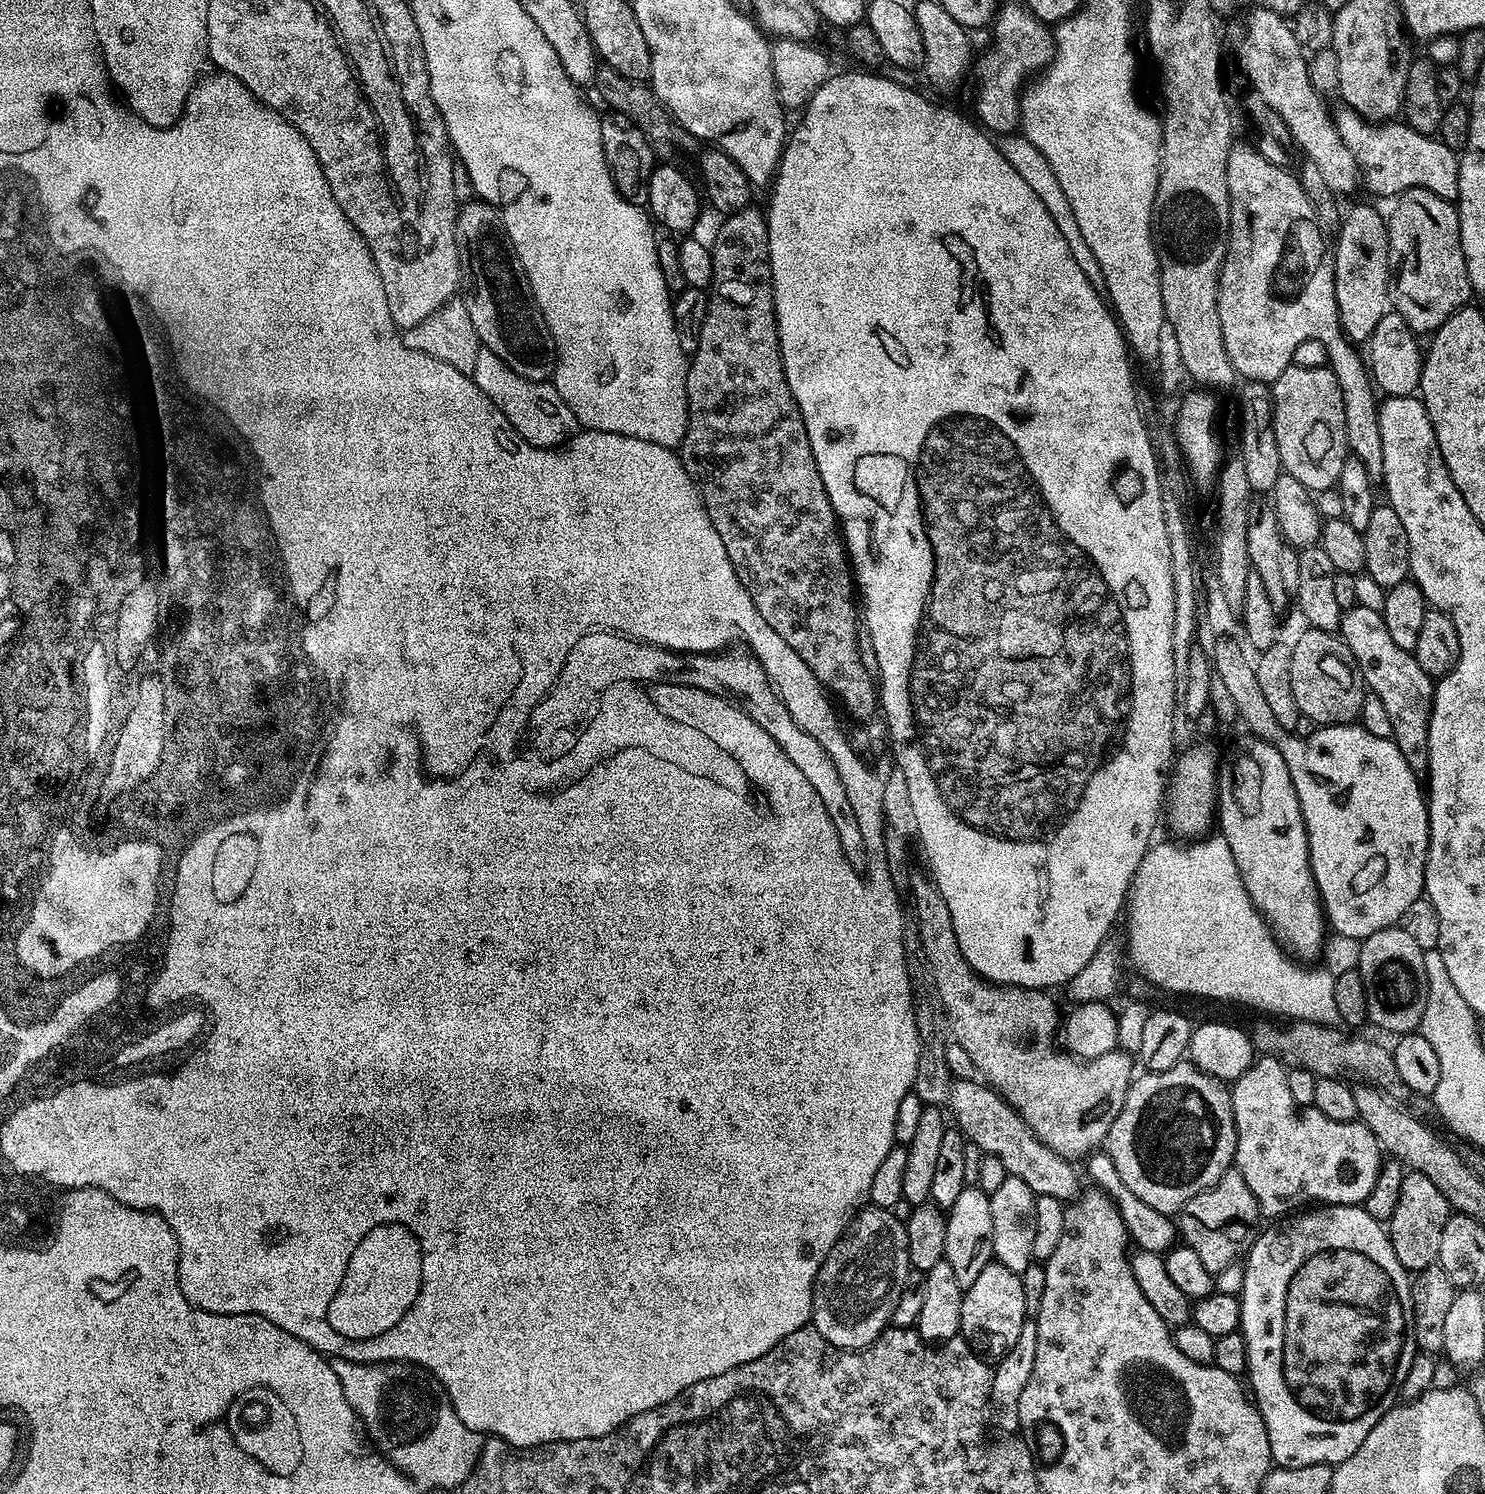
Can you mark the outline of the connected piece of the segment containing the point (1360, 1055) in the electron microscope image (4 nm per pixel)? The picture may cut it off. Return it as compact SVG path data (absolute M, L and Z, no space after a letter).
M1293 1020L1285 1025L1285 1028L1279 1028L1276 1024L1268 1024L1265 1028L1258 1029L1254 1032L1255 1043L1261 1049L1264 1047L1264 1050L1275 1054L1285 1065L1310 1070L1317 1078L1357 1076L1357 1081L1379 1088L1385 1096L1397 1102L1413 1099L1414 1093L1410 1086L1406 1086L1406 1082L1402 1082L1402 1077L1398 1075L1398 1070L1394 1066L1394 1058L1387 1047L1384 1049L1372 1040L1363 1040L1360 1034L1349 1034L1339 1027L1327 1028L1324 1024L1305 1020Z

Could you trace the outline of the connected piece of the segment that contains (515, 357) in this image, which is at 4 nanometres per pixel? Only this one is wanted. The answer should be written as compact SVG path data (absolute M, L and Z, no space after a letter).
M472 198L469 204L461 203L456 213L456 245L460 251L460 274L463 277L462 301L481 345L494 350L494 354L498 354L498 358L514 370L514 374L522 374L522 378L530 378L534 382L551 381L556 375L556 343L546 326L546 318L542 318L536 305L522 262L513 259L512 276L504 276L504 248L506 252L509 243L508 231L503 226L499 211L479 198Z

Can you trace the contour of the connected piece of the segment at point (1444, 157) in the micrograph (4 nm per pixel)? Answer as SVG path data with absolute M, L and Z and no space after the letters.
M1347 106L1335 109L1334 121L1342 142L1346 144L1346 150L1350 150L1350 154L1356 159L1363 187L1368 187L1374 195L1395 198L1411 188L1425 188L1444 200L1455 201L1459 197L1460 162L1457 153L1450 146L1443 144L1435 135L1414 130L1406 122L1369 122L1353 108Z

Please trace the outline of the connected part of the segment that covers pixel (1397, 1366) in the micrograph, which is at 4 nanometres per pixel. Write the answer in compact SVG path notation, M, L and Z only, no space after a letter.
M1338 1204L1338 1205L1335 1205L1335 1206L1320 1206L1320 1207L1317 1207L1317 1208L1320 1208L1320 1209L1318 1209L1318 1210L1317 1210L1317 1212L1304 1212L1304 1213L1302 1213L1302 1214L1301 1214L1301 1216L1296 1216L1296 1215L1293 1215L1293 1216L1292 1216L1292 1217L1291 1217L1291 1218L1288 1218L1288 1219L1292 1219L1292 1218L1293 1218L1293 1220L1288 1220L1288 1219L1285 1219L1285 1220L1284 1220L1284 1221L1283 1221L1283 1222L1280 1222L1280 1223L1284 1223L1284 1222L1285 1222L1285 1224L1280 1224L1280 1225L1278 1225L1278 1226L1277 1226L1277 1228L1272 1228L1272 1229L1270 1229L1270 1230L1269 1230L1269 1232L1268 1232L1268 1229L1267 1229L1267 1230L1264 1230L1264 1231L1261 1231L1261 1233L1260 1233L1260 1235L1259 1235L1259 1236L1257 1236L1257 1237L1256 1237L1256 1240L1255 1240L1255 1241L1254 1241L1254 1242L1253 1242L1253 1244L1252 1244L1252 1249L1250 1249L1250 1251L1248 1251L1248 1254L1247 1254L1247 1257L1246 1257L1246 1259L1245 1259L1245 1260L1244 1260L1244 1261L1243 1261L1243 1264L1242 1264L1242 1265L1243 1265L1243 1267L1244 1267L1244 1274L1245 1274L1245 1281L1244 1281L1244 1282L1242 1282L1242 1288L1241 1288L1241 1290L1240 1290L1240 1292L1239 1292L1239 1295L1238 1295L1238 1297L1239 1297L1239 1303L1240 1303L1240 1324L1239 1324L1239 1329L1238 1329L1238 1331L1239 1331L1239 1333L1240 1333L1240 1334L1241 1334L1241 1336L1243 1336L1243 1337L1244 1337L1244 1342L1245 1342L1245 1358L1246 1358L1246 1360L1247 1360L1247 1369L1246 1369L1246 1380L1247 1380L1247 1378L1248 1378L1248 1380L1249 1380L1249 1381L1248 1381L1248 1380L1247 1380L1247 1383L1248 1383L1248 1384L1249 1384L1249 1385L1250 1385L1250 1396L1251 1396L1251 1399L1252 1399L1252 1400L1253 1400L1253 1401L1254 1401L1254 1403L1255 1403L1255 1405L1256 1405L1256 1409L1258 1409L1258 1410L1259 1410L1259 1412L1260 1412L1260 1413L1261 1413L1261 1414L1262 1414L1262 1418L1263 1418L1263 1419L1264 1419L1264 1421L1265 1421L1265 1422L1266 1422L1266 1434L1267 1434L1267 1435L1268 1435L1268 1437L1269 1437L1269 1438L1270 1438L1270 1454L1271 1454L1271 1455L1272 1455L1272 1463L1273 1463L1273 1465L1276 1465L1276 1466L1279 1466L1279 1467L1282 1467L1282 1468L1301 1468L1301 1467L1302 1467L1302 1466L1314 1466L1314 1465L1315 1465L1315 1464L1330 1464L1330 1465L1333 1465L1333 1466L1335 1466L1335 1465L1337 1465L1337 1464L1341 1464L1341 1462L1343 1462L1343 1461L1344 1461L1344 1460L1345 1460L1345 1459L1346 1459L1346 1458L1350 1458L1350 1454L1354 1454L1354 1450L1358 1450L1358 1446L1362 1446L1362 1442L1366 1442L1366 1434L1370 1434L1370 1430L1374 1430L1374 1426L1375 1426L1375 1425L1376 1425L1376 1424L1377 1424L1377 1423L1378 1423L1378 1421L1379 1421L1379 1420L1381 1420L1381 1419L1382 1419L1382 1418L1383 1418L1383 1417L1384 1417L1384 1416L1385 1416L1385 1415L1386 1415L1386 1413L1387 1413L1387 1412L1388 1412L1388 1411L1389 1411L1389 1410L1391 1410L1391 1408L1393 1408L1393 1407L1394 1407L1394 1405L1395 1405L1395 1404L1396 1404L1396 1403L1397 1403L1397 1400L1398 1400L1398 1397L1399 1397L1399 1394L1400 1394L1400 1387L1401 1387L1401 1386L1402 1386L1402 1378L1406 1378L1406 1370L1410 1370L1410 1362L1411 1362L1411 1361L1412 1361L1412 1359L1413 1359L1413 1358L1414 1358L1414 1357L1416 1357L1416 1355L1418 1355L1418 1349L1417 1349L1417 1346L1416 1346L1416 1339L1415 1339L1415 1338L1414 1338L1414 1334L1413 1334L1413 1333L1412 1333L1412 1285L1411 1285L1411 1283L1410 1283L1410 1273L1409 1273L1409 1272L1407 1272L1407 1270L1406 1270L1406 1269L1405 1269L1405 1268L1404 1268L1404 1267L1403 1267L1403 1266L1402 1266L1402 1262L1398 1262L1398 1258L1397 1258L1397 1257L1396 1257L1396 1255L1395 1255L1395 1254L1394 1254L1394 1246L1393 1246L1393 1245L1392 1245L1392 1243L1391 1243L1391 1242L1389 1242L1389 1241L1388 1241L1388 1234L1387 1234L1387 1231L1386 1231L1386 1228L1385 1228L1385 1225L1384 1225L1384 1224L1383 1224L1383 1223L1381 1223L1381 1221L1378 1221L1378 1220L1375 1220L1375 1219L1374 1219L1374 1218L1370 1218L1370 1214L1369 1214L1369 1213L1368 1213L1368 1211L1366 1211L1366 1210L1365 1210L1365 1209L1364 1209L1364 1207L1362 1207L1362 1206L1353 1206L1353 1205L1350 1205L1350 1204Z

